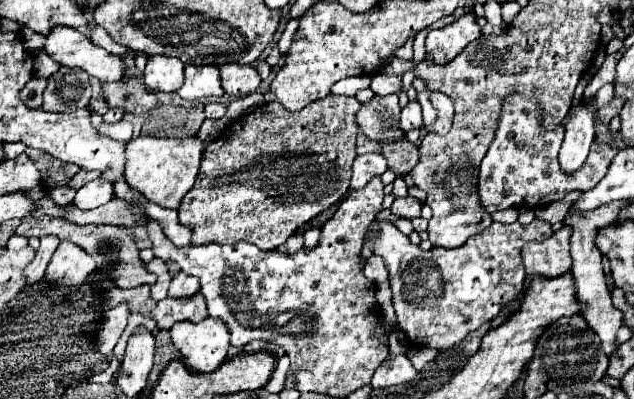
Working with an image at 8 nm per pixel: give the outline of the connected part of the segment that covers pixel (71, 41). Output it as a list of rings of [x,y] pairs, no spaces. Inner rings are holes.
[[[52,28],[46,34],[44,52],[60,66],[82,68],[90,76],[96,76],[100,82],[120,80],[126,70],[118,56],[108,54],[104,48],[92,44],[92,40],[76,28]]]

